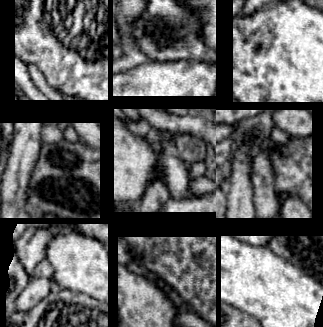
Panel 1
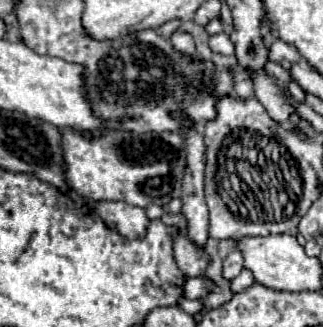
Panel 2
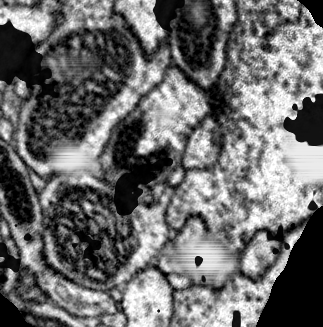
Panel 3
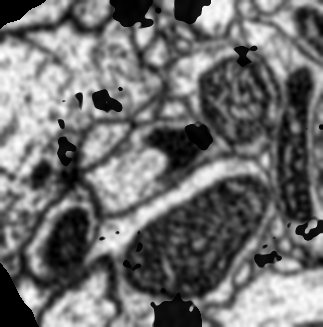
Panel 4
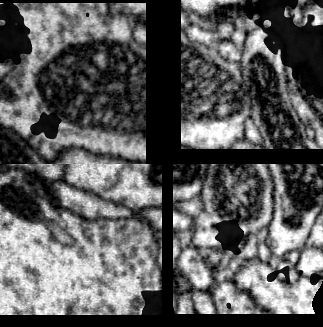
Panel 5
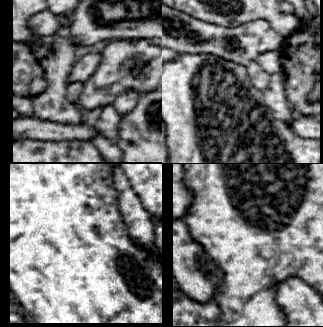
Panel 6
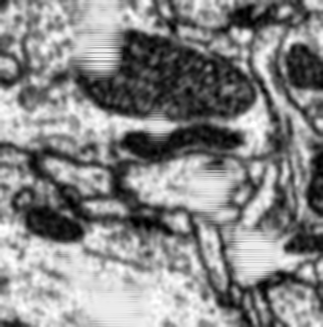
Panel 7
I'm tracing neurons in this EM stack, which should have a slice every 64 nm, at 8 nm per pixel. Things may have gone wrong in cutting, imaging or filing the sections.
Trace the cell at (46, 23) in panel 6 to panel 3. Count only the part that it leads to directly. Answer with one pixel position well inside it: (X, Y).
(117, 322)

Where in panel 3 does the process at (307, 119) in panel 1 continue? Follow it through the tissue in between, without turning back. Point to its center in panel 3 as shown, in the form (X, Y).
(258, 258)

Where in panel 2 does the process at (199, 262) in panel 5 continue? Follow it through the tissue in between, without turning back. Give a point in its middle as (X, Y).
(193, 261)

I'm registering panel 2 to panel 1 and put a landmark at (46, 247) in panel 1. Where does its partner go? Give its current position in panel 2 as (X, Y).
(314, 269)

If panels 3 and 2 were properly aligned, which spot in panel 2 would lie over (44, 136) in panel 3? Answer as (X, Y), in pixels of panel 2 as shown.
(207, 81)

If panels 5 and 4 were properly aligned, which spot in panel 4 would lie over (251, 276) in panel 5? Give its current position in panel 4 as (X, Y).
(212, 14)

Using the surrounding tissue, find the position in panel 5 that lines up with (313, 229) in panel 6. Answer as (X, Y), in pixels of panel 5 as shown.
(39, 40)

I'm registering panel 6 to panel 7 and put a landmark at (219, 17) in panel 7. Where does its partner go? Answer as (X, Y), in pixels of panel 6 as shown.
(288, 76)

